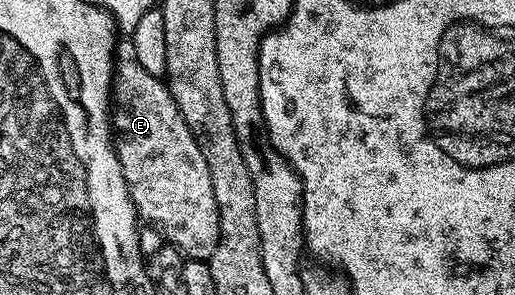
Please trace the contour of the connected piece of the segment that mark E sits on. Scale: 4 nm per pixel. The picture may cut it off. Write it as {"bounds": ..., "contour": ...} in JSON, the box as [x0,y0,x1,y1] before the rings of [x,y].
{"bounds":[111,56,219,260],"contour":[[[131,56],[116,63],[113,72],[113,89],[111,91],[111,133],[113,135],[113,147],[119,156],[119,168],[123,180],[129,189],[129,195],[133,201],[133,207],[137,210],[138,219],[142,223],[152,224],[163,235],[164,241],[176,250],[181,251],[189,260],[208,260],[215,252],[215,244],[219,244],[219,204],[215,204],[215,188],[211,188],[211,172],[207,172],[207,160],[203,160],[203,152],[175,100],[171,96],[168,85],[162,79],[151,76],[151,72],[146,72],[143,64],[139,64]]]}

